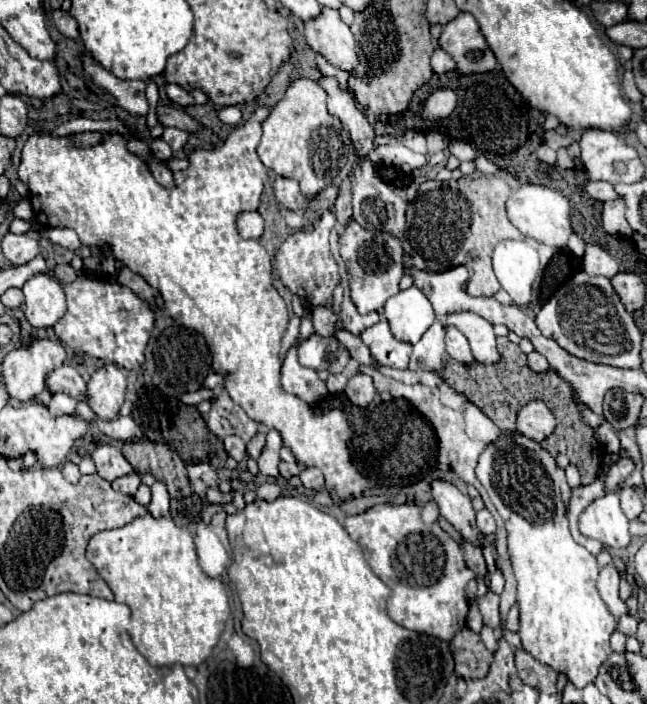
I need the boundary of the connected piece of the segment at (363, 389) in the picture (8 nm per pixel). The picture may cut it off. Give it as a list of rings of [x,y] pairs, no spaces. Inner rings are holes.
[[[366,374],[352,376],[348,380],[348,386],[346,386],[346,396],[356,406],[368,406],[376,396],[376,388],[374,388],[372,378],[366,376]]]

